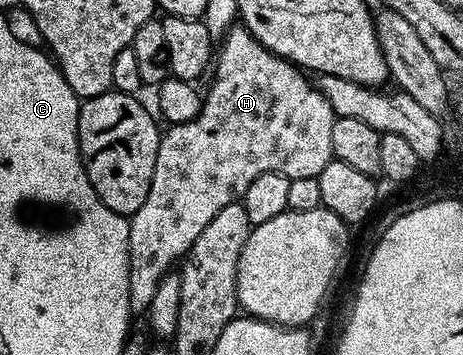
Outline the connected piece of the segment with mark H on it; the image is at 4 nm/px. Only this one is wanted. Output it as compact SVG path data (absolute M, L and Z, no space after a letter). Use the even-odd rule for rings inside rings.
M234 24L225 33L216 50L216 61L212 66L213 74L214 83L207 90L204 90L202 107L197 116L184 124L171 125L169 127L170 131L167 134L165 131L159 137L158 151L156 152L156 168L152 172L152 188L148 188L148 196L144 199L144 204L140 204L140 208L129 219L128 252L130 253L130 259L128 260L128 292L130 293L131 311L145 311L150 307L152 298L156 296L156 288L163 276L171 273L175 269L176 264L181 263L186 253L192 248L192 244L196 244L196 236L200 236L200 232L204 232L204 228L208 228L208 224L212 224L212 219L216 217L216 212L228 208L228 204L239 201L244 196L244 192L248 192L248 184L252 184L252 180L256 180L256 176L260 176L264 172L276 172L277 174L283 174L284 177L289 179L317 178L318 174L324 172L324 168L334 158L334 153L332 152L332 124L336 115L332 104L328 104L328 100L319 92L317 85L313 81L309 82L306 79L309 77L299 67L295 66L293 62L289 62L286 58L276 56L268 48L264 48L264 44L260 44L260 40L256 40L256 36L252 36L246 26Z

